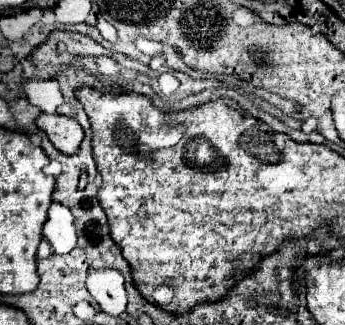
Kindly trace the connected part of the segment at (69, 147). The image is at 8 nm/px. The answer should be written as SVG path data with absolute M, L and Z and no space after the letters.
M40 114L36 124L40 130L46 132L48 140L54 144L56 150L68 156L78 154L84 140L84 130L74 118L62 114Z

